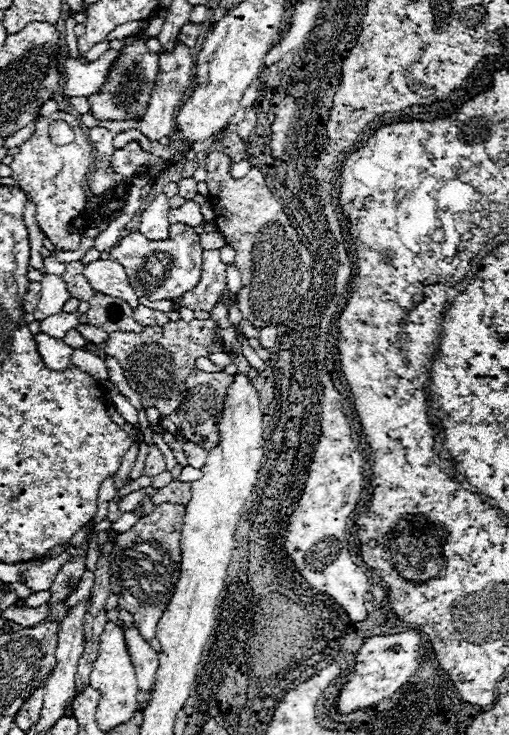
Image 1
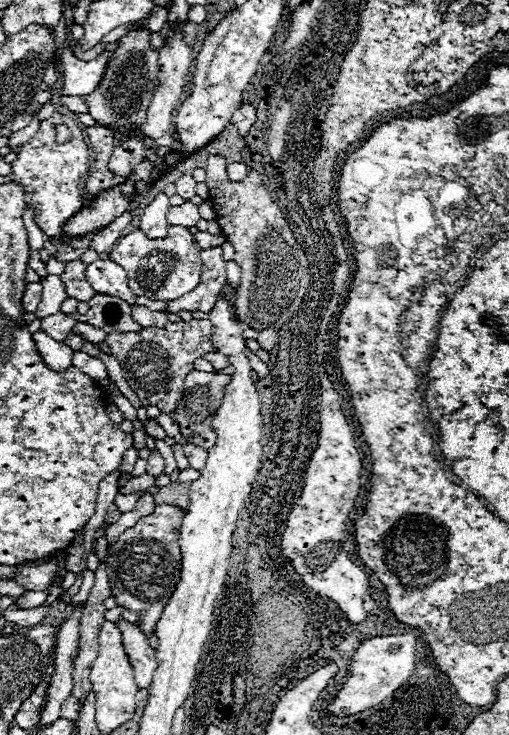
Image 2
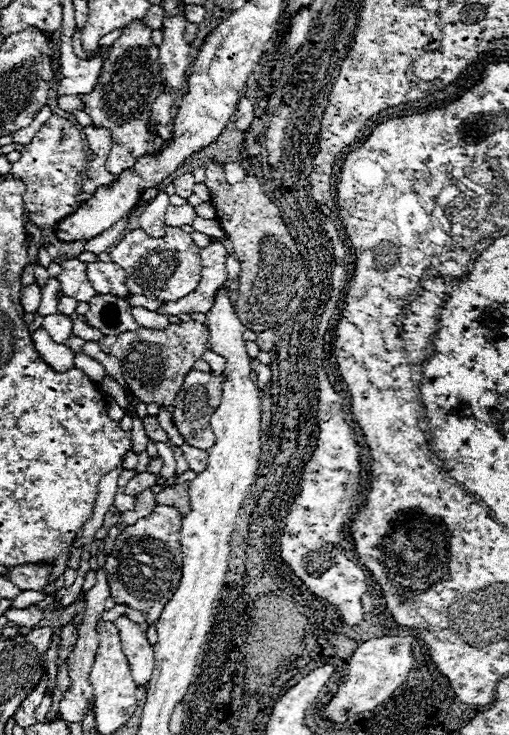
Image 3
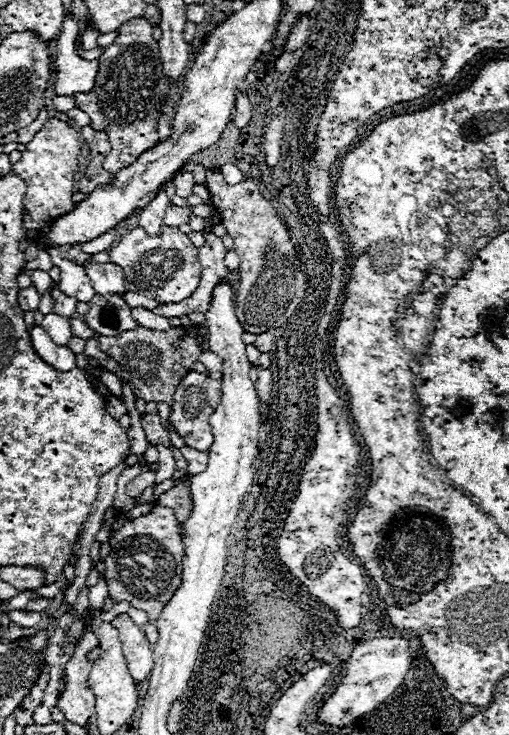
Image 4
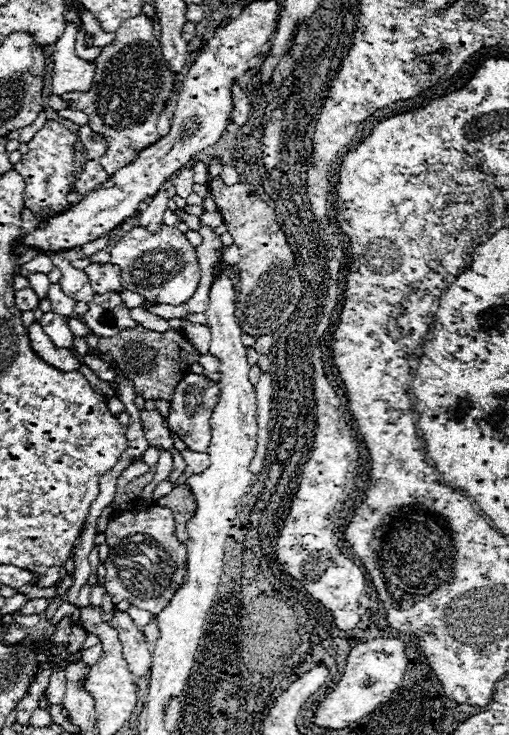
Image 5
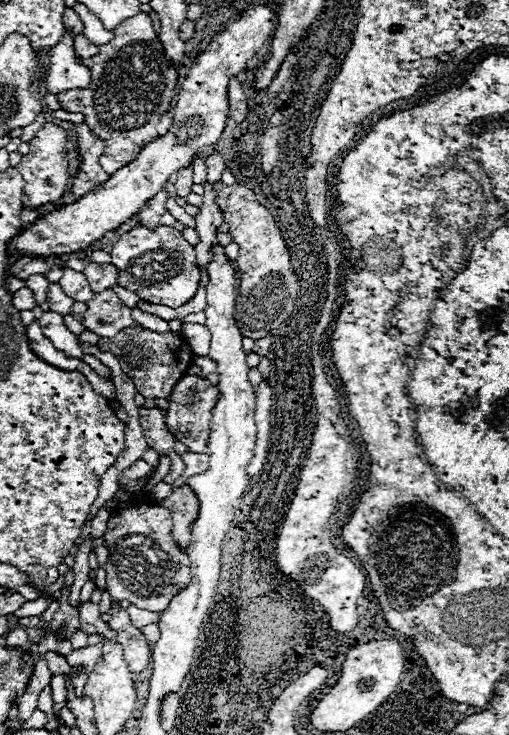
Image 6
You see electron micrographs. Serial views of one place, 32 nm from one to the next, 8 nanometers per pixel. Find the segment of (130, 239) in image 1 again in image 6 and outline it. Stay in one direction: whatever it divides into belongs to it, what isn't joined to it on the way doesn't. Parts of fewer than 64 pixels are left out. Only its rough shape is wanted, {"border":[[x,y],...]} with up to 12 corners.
{"border":[[172,226],[112,246],[118,284],[178,308],[198,290],[194,246]]}

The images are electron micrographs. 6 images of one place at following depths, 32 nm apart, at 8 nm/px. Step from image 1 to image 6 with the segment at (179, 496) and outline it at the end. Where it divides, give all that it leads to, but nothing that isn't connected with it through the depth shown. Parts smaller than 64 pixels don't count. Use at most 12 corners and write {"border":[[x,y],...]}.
{"border":[[178,486],[158,504],[172,512],[174,540],[186,548],[198,498],[190,486]]}

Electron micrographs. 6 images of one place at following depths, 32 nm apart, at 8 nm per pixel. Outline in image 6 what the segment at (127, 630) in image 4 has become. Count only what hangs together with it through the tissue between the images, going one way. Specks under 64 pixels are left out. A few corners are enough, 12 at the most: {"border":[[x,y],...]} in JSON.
{"border":[[116,602],[108,626],[118,632],[130,672],[150,664],[150,644]]}

